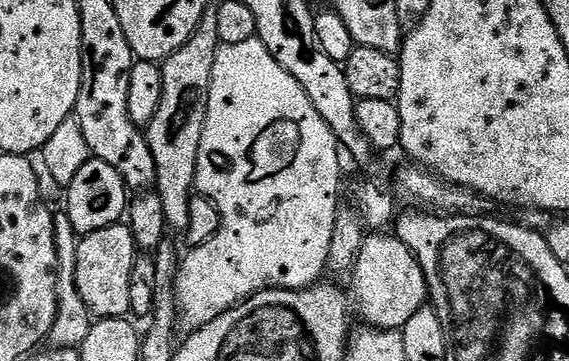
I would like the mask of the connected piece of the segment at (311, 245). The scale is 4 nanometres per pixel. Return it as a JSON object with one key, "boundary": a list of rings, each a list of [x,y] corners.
{"boundary":[[[260,39],[249,40],[248,42],[236,42],[235,44],[222,44],[216,54],[216,66],[212,66],[212,86],[208,94],[208,110],[206,111],[206,121],[204,122],[204,134],[200,138],[200,154],[196,162],[196,178],[194,187],[203,196],[207,196],[218,208],[218,213],[222,219],[218,233],[208,242],[200,246],[190,248],[181,257],[178,265],[178,277],[176,278],[175,300],[177,301],[177,311],[182,312],[192,322],[194,328],[202,328],[208,322],[220,318],[229,308],[234,308],[237,304],[242,304],[250,296],[258,292],[263,292],[269,288],[283,288],[284,290],[296,290],[297,288],[312,288],[323,279],[322,271],[327,271],[330,262],[330,251],[332,250],[332,234],[336,226],[336,218],[340,211],[338,205],[338,187],[342,184],[342,160],[338,157],[340,145],[336,134],[316,114],[316,106],[304,94],[304,86],[272,58],[268,46]]]}

